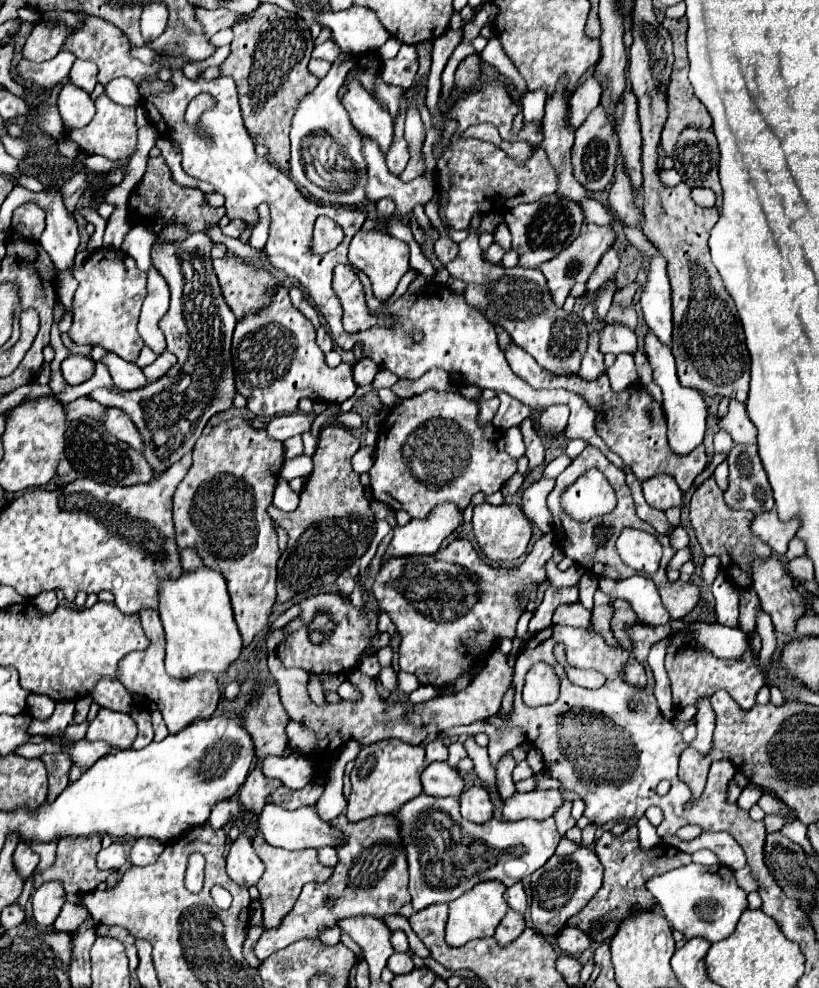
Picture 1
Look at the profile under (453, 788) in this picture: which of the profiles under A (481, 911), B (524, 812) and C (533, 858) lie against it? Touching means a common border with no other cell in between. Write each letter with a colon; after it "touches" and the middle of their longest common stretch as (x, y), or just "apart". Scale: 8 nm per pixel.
A: apart
B: apart
C: touches (439, 796)

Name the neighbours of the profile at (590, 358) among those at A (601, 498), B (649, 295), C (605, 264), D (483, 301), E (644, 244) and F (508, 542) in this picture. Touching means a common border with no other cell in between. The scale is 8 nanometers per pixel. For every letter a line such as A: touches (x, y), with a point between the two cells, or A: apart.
A: apart
B: apart
C: apart
D: touches (583, 352)
E: apart
F: apart

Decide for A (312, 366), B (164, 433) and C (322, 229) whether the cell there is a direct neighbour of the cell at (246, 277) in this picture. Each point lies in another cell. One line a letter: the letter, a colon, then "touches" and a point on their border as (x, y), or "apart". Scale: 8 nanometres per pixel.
A: touches (257, 312)
B: touches (221, 291)
C: apart

